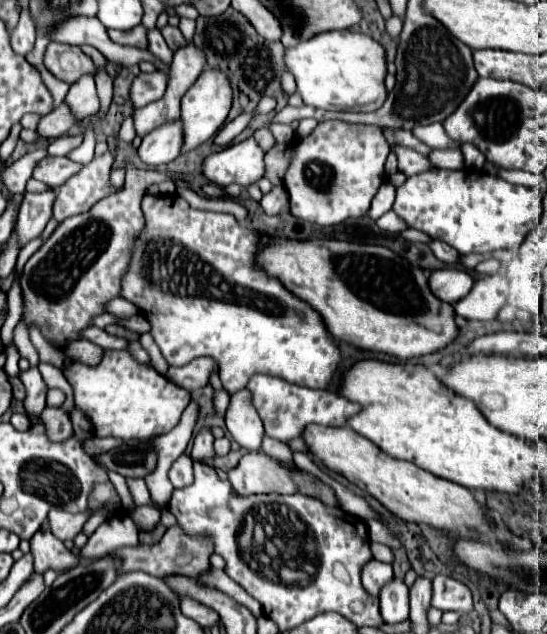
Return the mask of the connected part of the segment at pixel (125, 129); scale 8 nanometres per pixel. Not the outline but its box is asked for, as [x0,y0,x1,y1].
[118,117,136,143]

